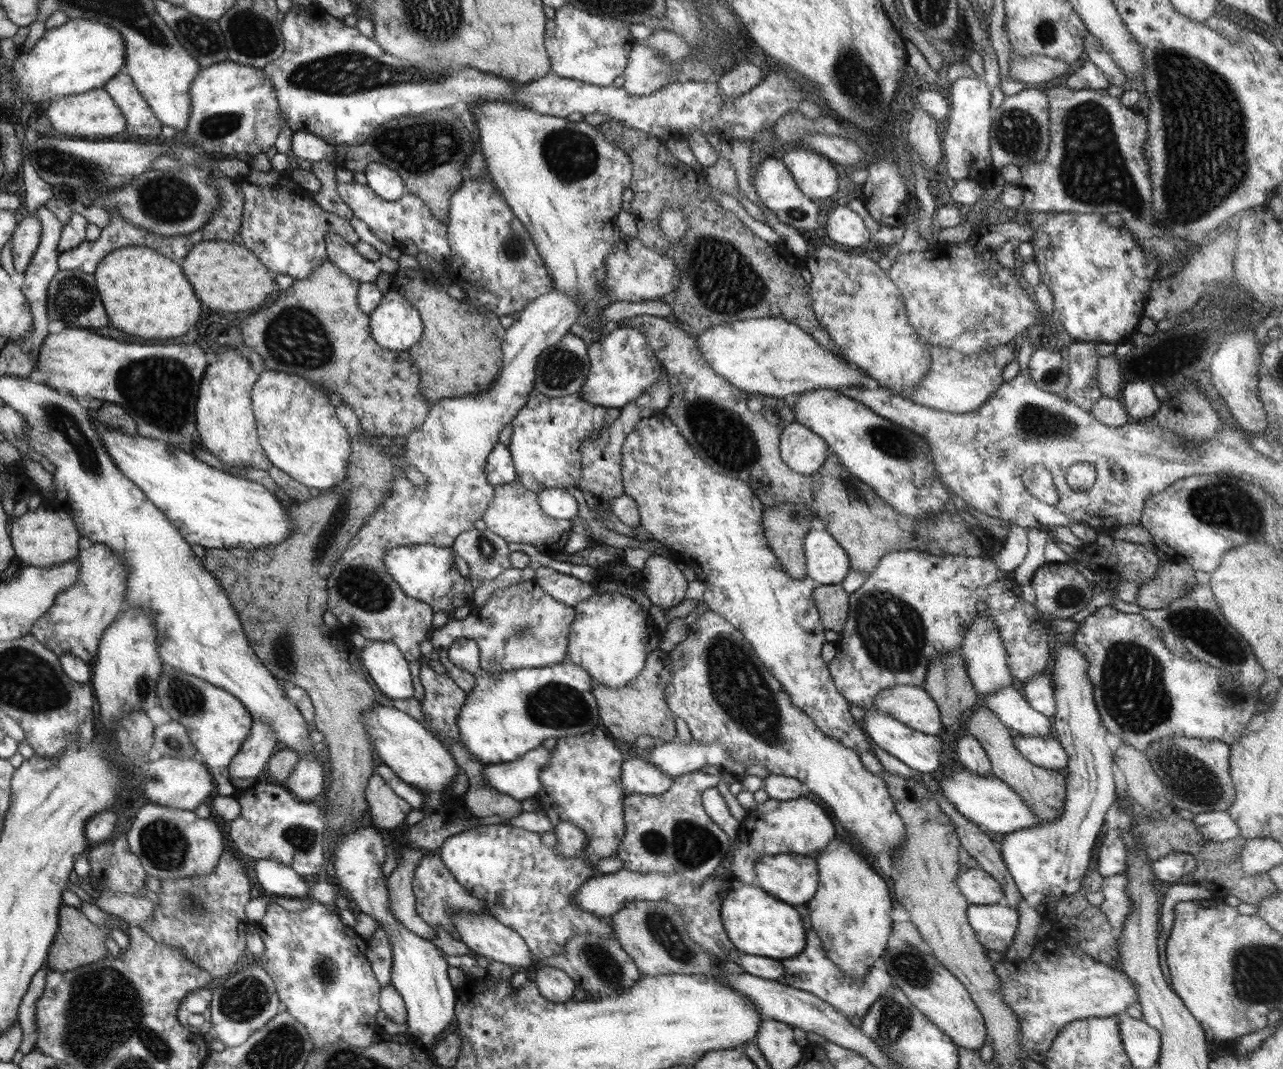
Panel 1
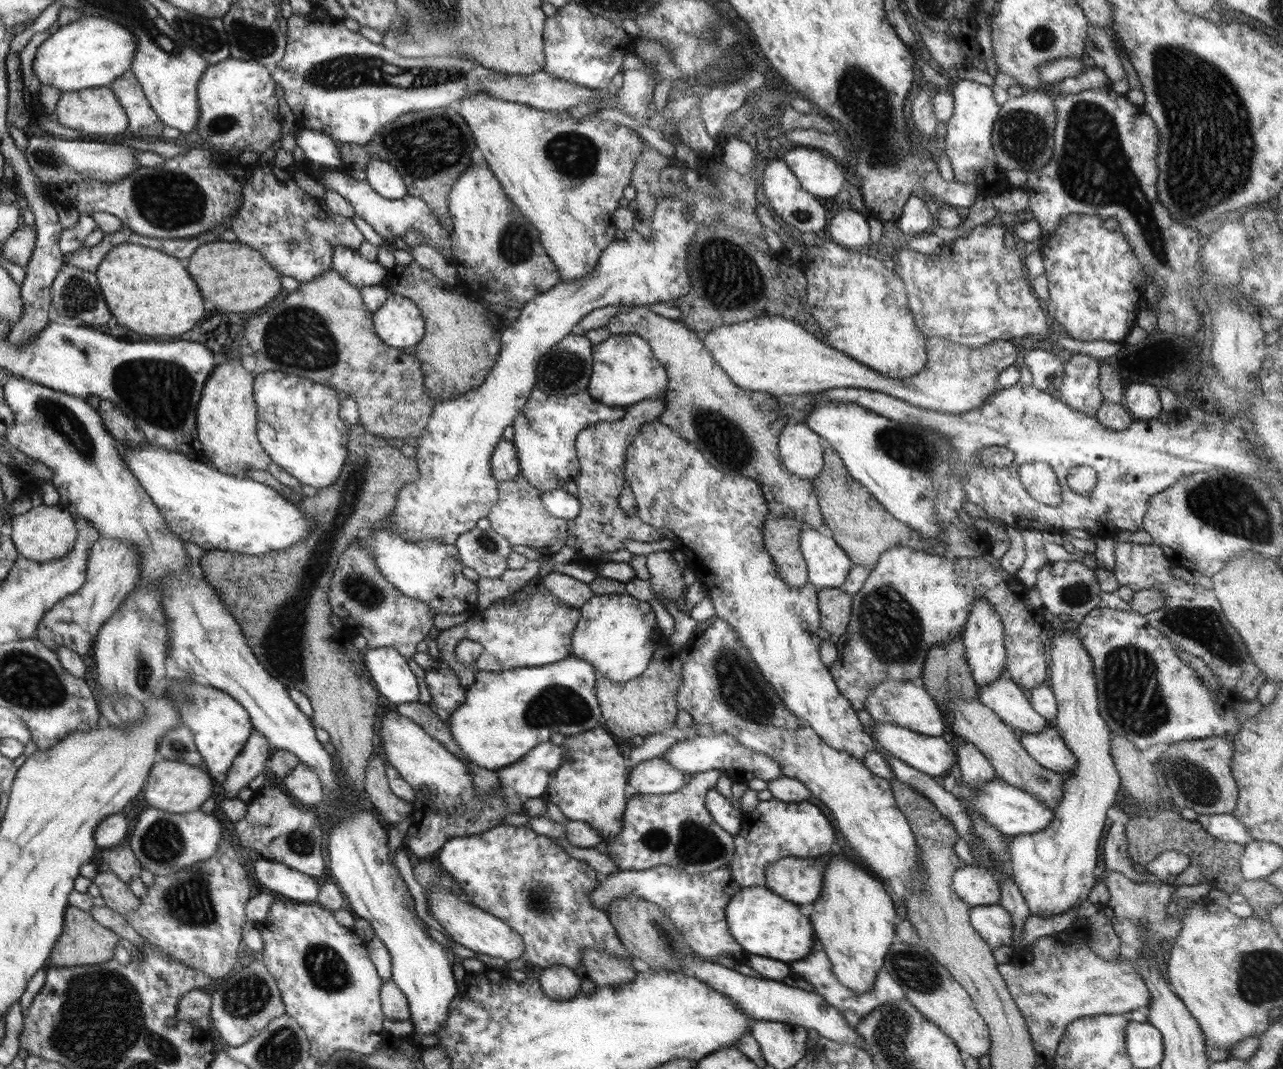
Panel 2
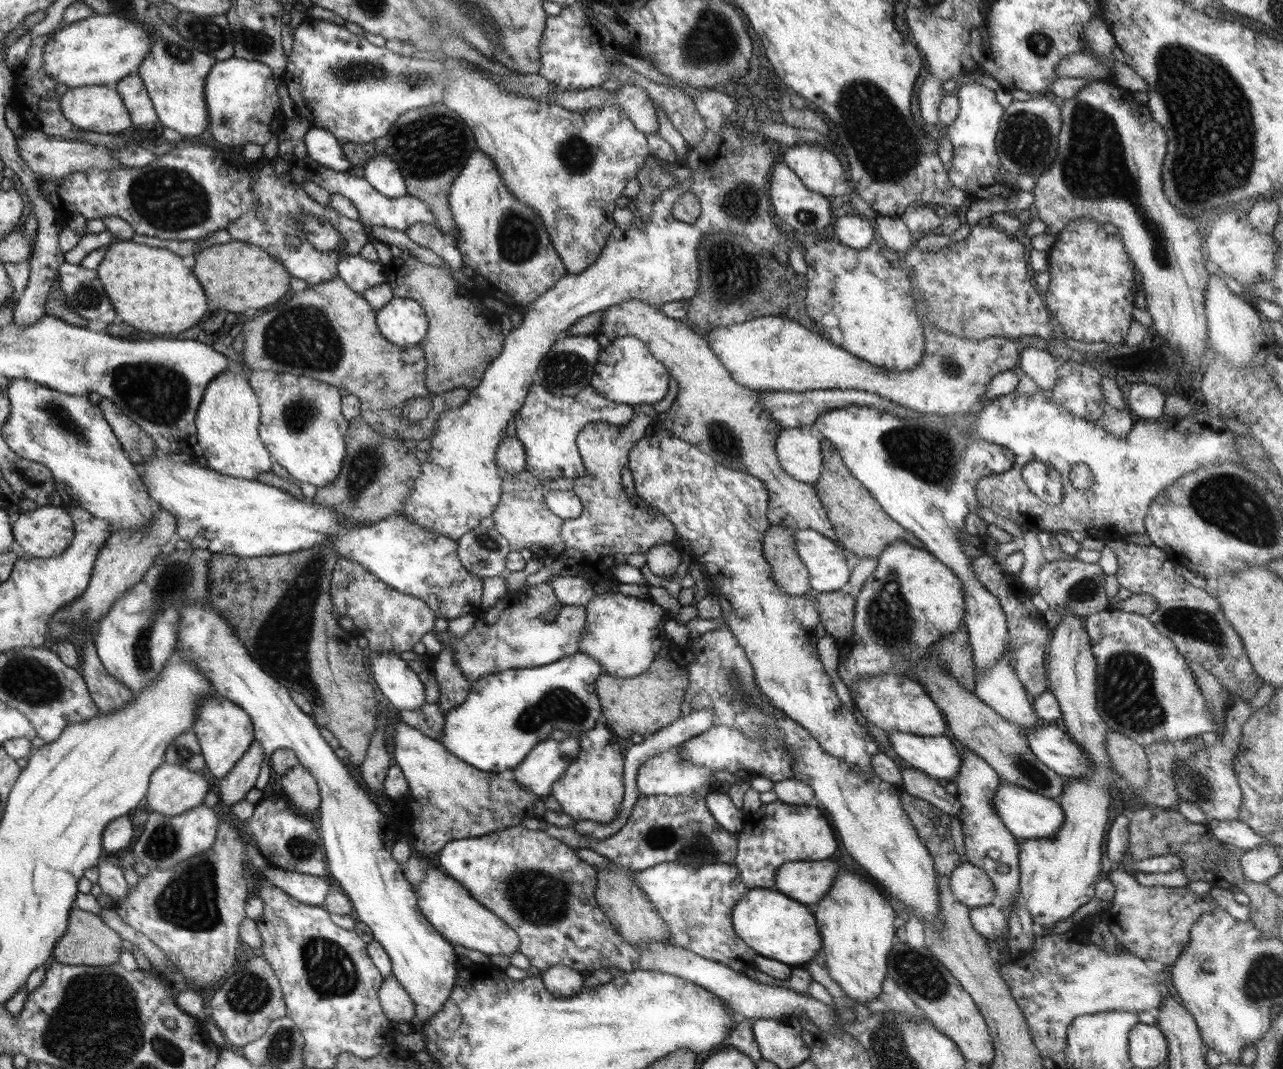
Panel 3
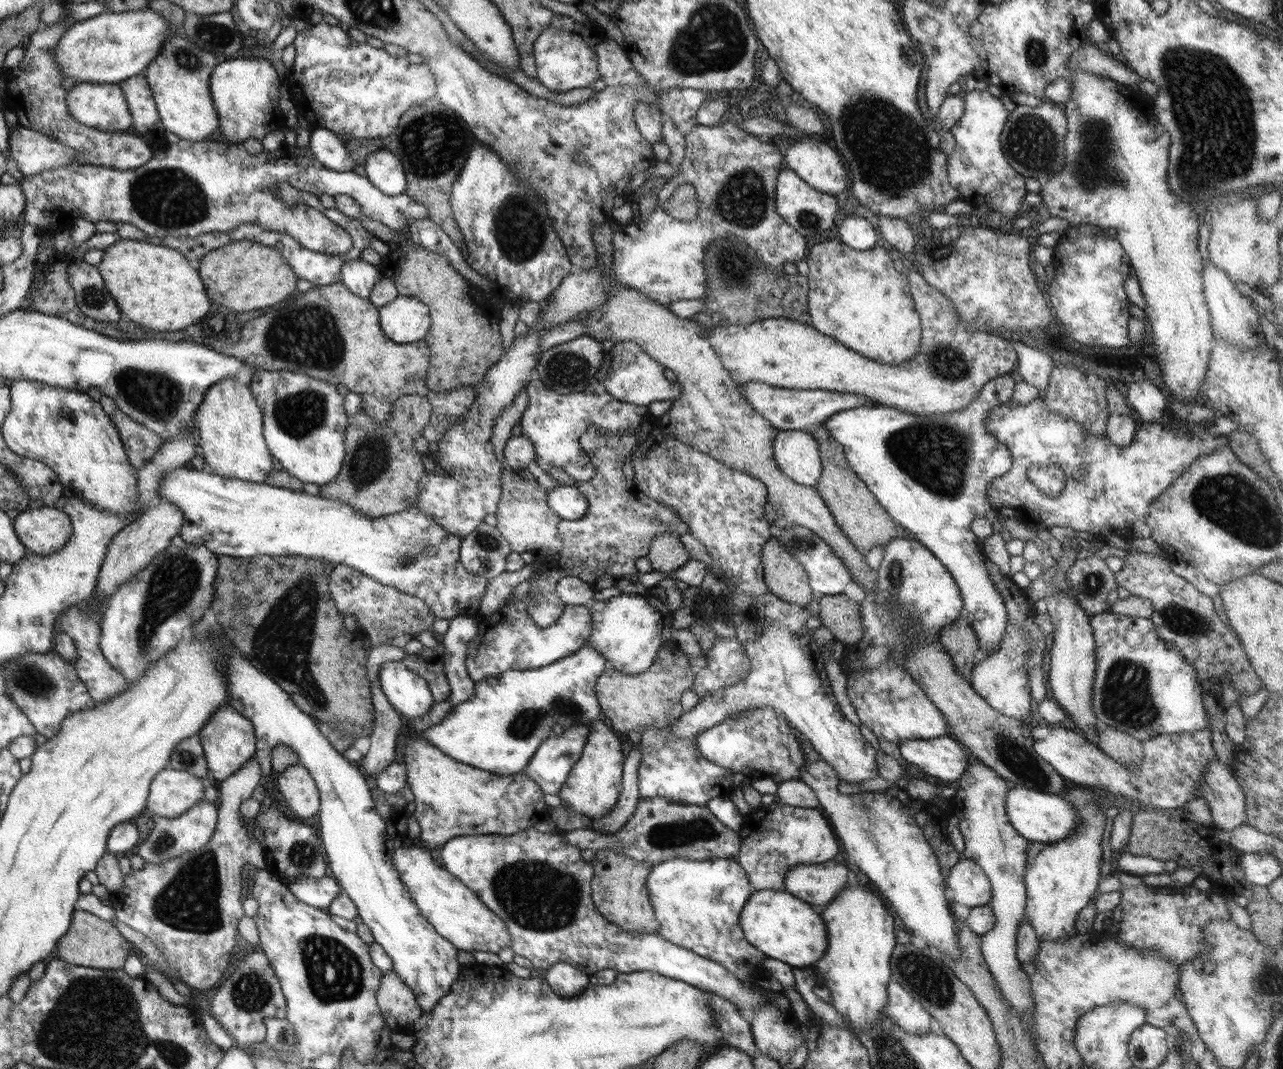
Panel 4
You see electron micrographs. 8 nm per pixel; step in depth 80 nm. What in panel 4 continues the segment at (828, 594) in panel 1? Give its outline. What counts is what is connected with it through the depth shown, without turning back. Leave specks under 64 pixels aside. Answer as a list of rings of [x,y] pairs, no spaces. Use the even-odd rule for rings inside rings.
[[[845,593],[819,595],[820,619],[836,641],[848,645],[856,644],[863,637],[860,602]]]

